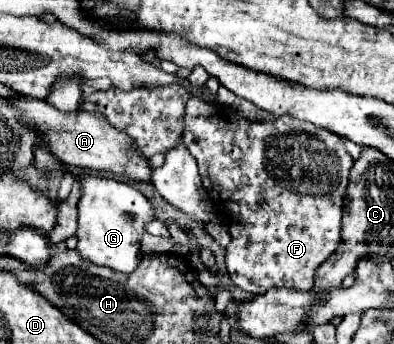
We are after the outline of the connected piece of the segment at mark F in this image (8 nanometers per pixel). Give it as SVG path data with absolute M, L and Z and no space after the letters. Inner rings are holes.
M191 96L185 104L183 142L199 164L199 174L209 198L219 198L221 206L225 204L231 234L225 264L233 284L251 294L263 294L273 286L305 292L311 290L315 270L341 242L343 196L349 182L349 170L353 166L353 158L345 150L343 140L327 130L289 116L251 120L231 106L209 104L197 96ZM291 188L335 188L335 192L309 196L297 194Z

